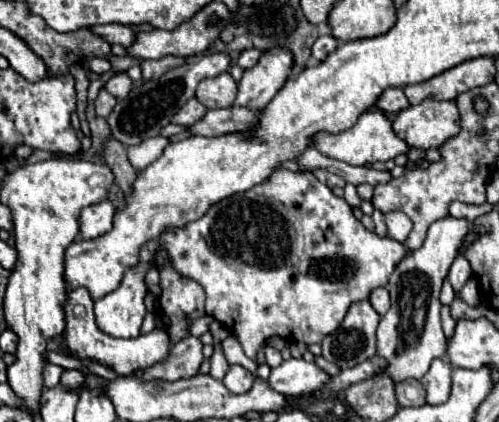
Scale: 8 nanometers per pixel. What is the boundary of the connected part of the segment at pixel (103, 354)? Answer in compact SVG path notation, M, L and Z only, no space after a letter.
M76 289L68 293L68 301L66 301L66 331L64 331L64 349L74 355L74 357L90 357L90 359L98 359L102 365L114 369L118 375L130 375L136 369L144 369L150 367L162 359L166 359L168 349L170 349L170 341L166 331L162 329L154 329L148 335L140 335L136 339L116 339L106 335L104 331L98 329L96 321L94 321L94 301L90 299L86 289Z

